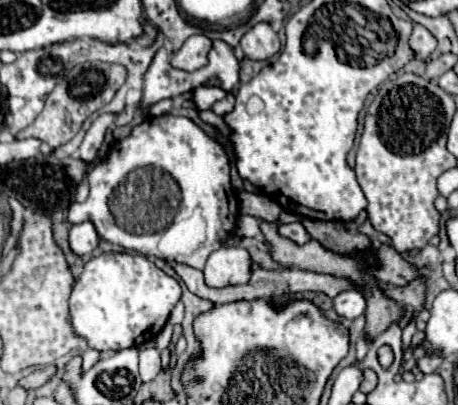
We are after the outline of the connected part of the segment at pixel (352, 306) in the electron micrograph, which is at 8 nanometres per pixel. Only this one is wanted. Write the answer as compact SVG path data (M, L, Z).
M343 291L333 299L335 311L345 319L355 319L365 311L365 297L361 291Z

